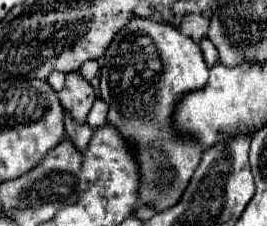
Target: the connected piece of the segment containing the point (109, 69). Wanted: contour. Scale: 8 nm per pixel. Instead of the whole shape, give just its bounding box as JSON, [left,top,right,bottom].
[100,18,208,210]

